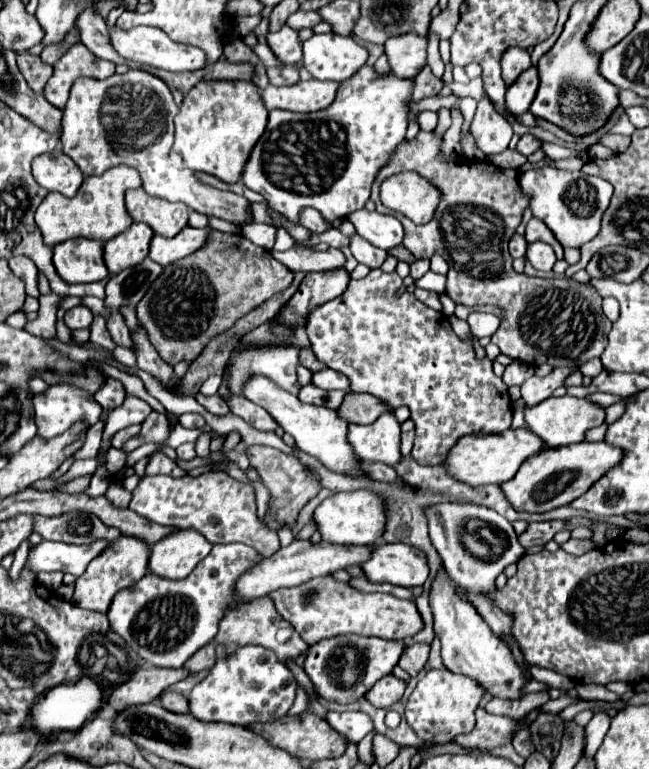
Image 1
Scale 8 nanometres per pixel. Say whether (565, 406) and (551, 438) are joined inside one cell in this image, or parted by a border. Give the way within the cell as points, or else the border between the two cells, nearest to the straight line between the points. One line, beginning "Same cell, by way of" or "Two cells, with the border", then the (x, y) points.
Same cell, by way of (554, 422)

